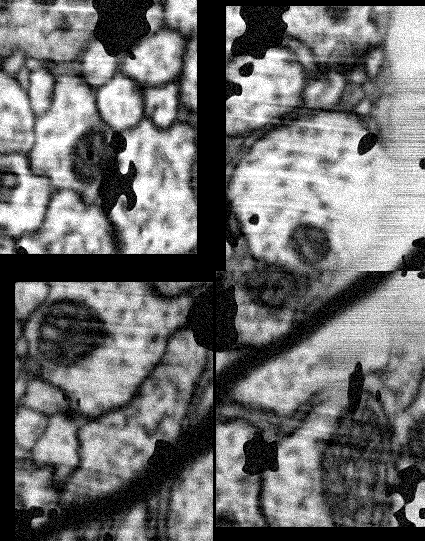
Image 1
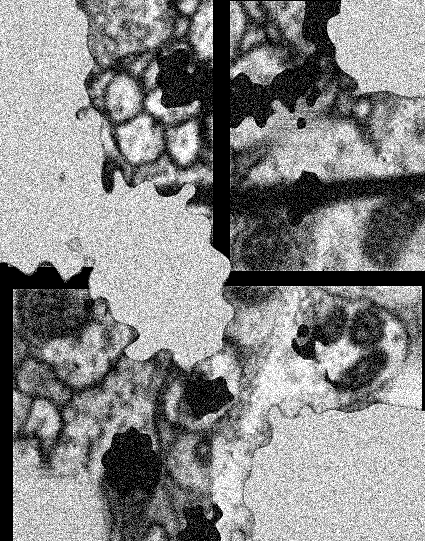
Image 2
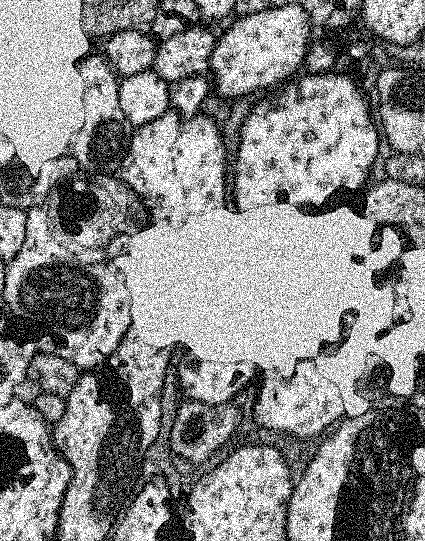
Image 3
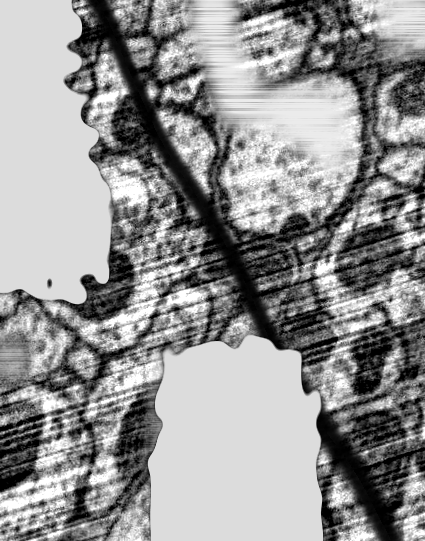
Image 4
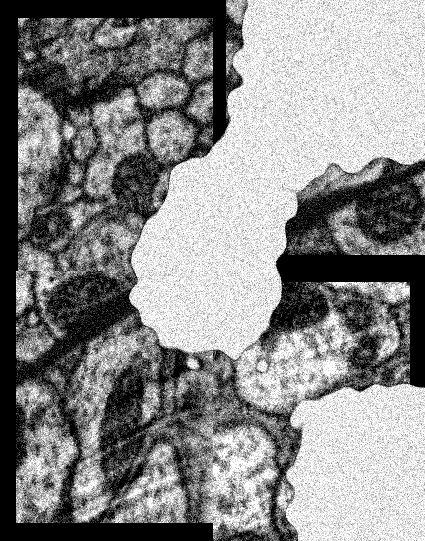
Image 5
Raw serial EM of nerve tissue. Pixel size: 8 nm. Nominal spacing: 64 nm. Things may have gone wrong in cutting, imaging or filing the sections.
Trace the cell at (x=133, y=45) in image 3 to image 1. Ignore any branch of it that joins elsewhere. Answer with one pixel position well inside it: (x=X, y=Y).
(x=101, y=61)

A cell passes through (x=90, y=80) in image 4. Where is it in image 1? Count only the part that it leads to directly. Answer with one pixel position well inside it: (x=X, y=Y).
(x=42, y=83)

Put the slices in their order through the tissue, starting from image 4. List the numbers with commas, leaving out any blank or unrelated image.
4, 5, 3, 2, 1

